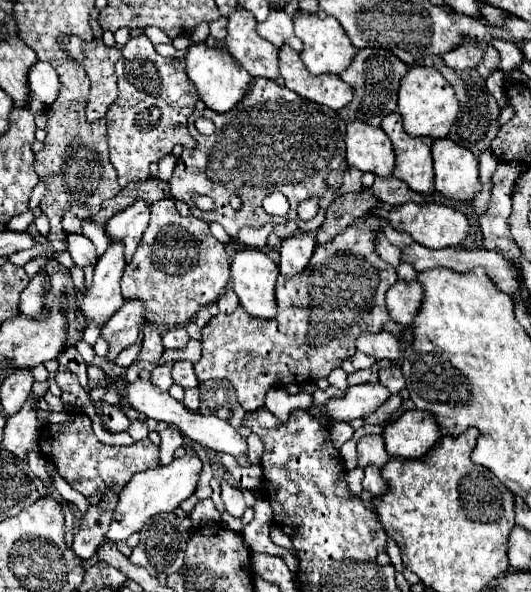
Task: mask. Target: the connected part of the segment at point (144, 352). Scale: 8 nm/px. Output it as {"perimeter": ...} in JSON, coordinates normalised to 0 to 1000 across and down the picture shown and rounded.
{"perimeter":[[[273,544],[269,551],[269,581],[266,581],[266,595],[262,595],[262,608],[281,608],[281,611],[296,611],[307,598],[307,578],[299,568],[296,551]]]}

